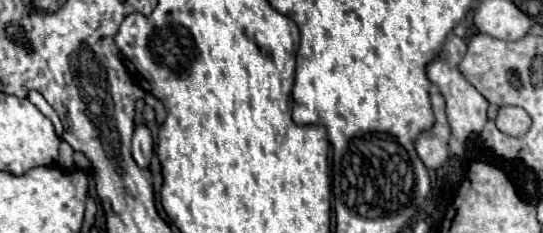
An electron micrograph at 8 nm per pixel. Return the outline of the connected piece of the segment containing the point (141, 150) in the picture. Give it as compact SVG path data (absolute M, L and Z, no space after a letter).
M136 126L132 138L132 156L140 168L150 166L152 150L154 150L154 140L150 136L150 130L146 126Z

